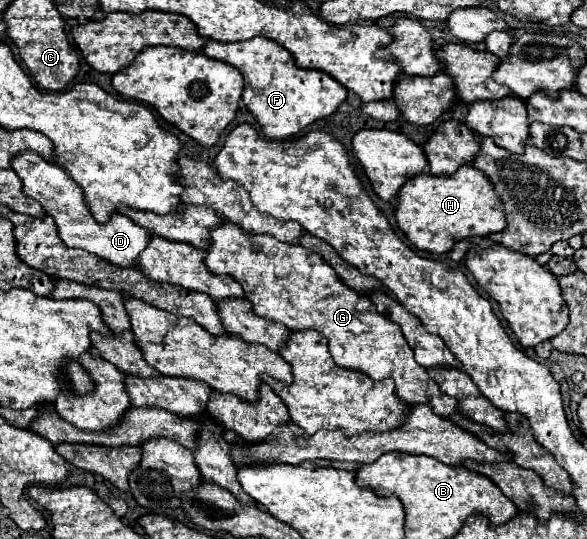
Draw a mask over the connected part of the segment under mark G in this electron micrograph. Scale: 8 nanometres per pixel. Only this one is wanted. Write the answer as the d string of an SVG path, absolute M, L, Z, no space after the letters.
M230 221L222 223L210 235L212 235L212 243L210 243L208 255L206 255L208 269L214 275L234 277L244 287L246 299L252 303L256 315L260 315L268 321L274 321L274 323L282 323L290 331L306 331L306 329L318 331L320 335L324 335L328 339L330 355L336 361L336 365L346 367L346 369L358 369L358 371L366 373L368 377L372 377L374 381L392 377L396 383L396 397L406 405L426 405L428 403L434 409L434 413L438 413L440 417L450 417L450 415L458 413L458 401L454 401L450 395L444 395L438 389L438 385L430 379L428 371L416 363L414 353L412 353L410 345L404 341L400 327L394 325L392 321L386 321L386 317L382 317L376 311L376 307L368 295L362 295L362 293L350 289L348 285L342 285L342 279L334 273L334 269L330 269L330 265L326 265L326 261L322 261L322 257L318 257L318 253L314 253L302 245L282 243L282 241L274 239L272 235L250 235Z

